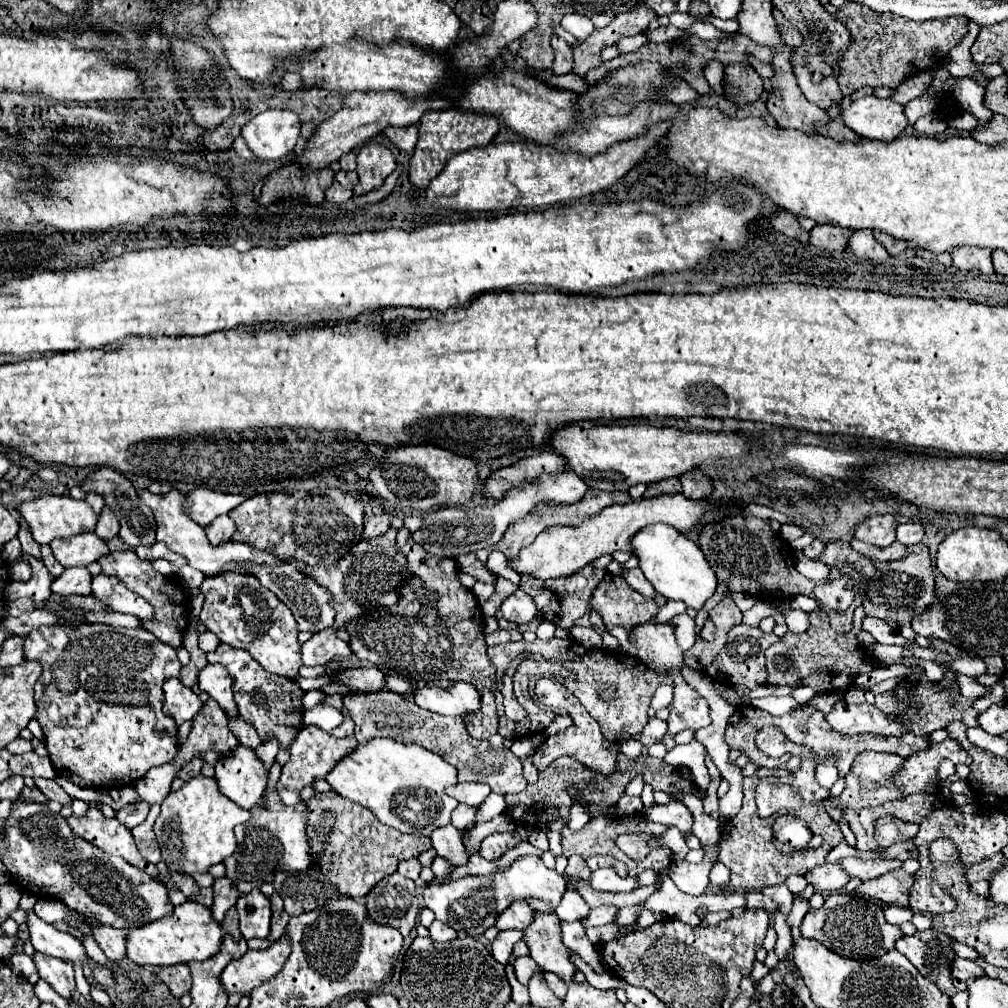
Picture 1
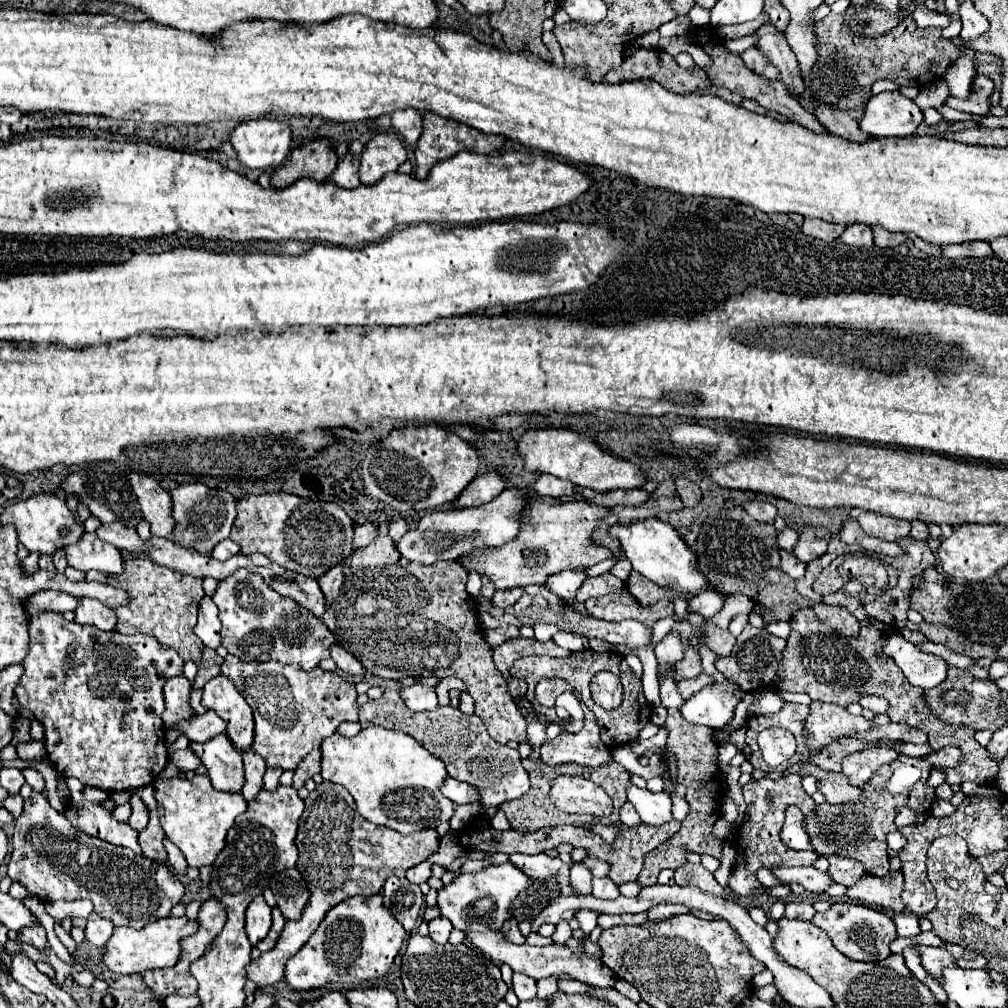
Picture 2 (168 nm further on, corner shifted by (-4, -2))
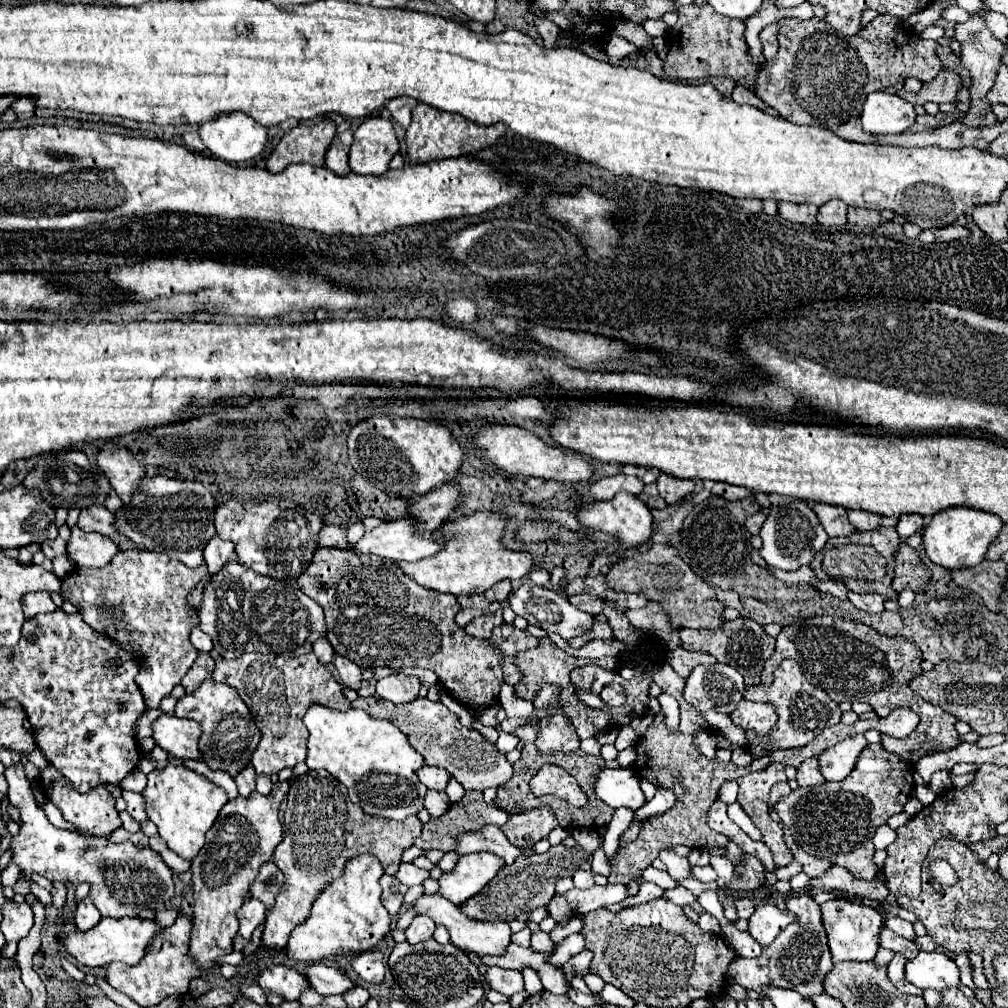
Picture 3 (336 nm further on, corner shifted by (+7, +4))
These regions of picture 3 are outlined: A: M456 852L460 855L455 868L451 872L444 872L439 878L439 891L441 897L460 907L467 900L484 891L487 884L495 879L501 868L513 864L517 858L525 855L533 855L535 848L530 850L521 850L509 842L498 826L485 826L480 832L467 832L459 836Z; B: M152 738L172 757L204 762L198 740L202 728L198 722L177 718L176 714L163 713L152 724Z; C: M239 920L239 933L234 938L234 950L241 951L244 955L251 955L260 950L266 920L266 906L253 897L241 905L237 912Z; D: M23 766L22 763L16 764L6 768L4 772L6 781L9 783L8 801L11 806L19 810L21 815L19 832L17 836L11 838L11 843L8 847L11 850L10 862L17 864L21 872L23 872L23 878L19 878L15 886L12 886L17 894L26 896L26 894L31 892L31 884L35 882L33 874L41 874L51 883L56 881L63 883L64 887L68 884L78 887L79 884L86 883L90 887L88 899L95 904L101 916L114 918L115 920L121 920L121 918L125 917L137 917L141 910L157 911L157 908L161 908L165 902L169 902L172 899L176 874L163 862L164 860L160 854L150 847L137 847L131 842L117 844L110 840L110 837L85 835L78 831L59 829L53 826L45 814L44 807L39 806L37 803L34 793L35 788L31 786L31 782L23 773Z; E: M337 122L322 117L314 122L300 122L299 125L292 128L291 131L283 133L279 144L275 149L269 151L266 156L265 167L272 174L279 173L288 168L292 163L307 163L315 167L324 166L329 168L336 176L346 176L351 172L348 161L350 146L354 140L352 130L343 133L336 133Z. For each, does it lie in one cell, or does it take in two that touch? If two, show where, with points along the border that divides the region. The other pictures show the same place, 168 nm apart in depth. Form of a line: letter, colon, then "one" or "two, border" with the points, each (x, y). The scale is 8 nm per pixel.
A: two, border (460, 855), (476, 851), (491, 851), (506, 864)
B: one
C: two, border (263, 923), (252, 932), (248, 939), (238, 935)
D: one
E: two, border (336, 133), (324, 153), (324, 164)

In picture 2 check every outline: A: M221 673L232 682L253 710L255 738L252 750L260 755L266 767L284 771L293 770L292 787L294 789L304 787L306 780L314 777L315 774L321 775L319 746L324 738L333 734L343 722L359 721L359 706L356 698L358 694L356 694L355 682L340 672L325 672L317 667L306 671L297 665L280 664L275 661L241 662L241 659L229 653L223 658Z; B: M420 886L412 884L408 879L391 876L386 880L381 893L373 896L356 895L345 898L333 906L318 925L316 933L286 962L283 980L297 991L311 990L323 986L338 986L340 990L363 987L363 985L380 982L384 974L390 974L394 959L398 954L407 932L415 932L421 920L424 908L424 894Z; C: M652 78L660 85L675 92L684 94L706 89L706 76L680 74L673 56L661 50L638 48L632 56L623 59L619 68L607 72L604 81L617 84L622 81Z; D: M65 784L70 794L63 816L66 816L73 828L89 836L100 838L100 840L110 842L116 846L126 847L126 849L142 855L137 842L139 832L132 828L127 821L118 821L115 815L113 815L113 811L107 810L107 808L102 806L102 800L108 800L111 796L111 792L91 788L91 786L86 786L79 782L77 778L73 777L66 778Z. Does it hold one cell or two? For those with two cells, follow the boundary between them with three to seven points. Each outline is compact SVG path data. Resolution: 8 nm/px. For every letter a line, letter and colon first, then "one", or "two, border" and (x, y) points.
A: two, border (318, 748), (314, 748), (298, 764), (295, 770)
B: two, border (381, 893), (383, 905), (406, 932)
C: one
D: one

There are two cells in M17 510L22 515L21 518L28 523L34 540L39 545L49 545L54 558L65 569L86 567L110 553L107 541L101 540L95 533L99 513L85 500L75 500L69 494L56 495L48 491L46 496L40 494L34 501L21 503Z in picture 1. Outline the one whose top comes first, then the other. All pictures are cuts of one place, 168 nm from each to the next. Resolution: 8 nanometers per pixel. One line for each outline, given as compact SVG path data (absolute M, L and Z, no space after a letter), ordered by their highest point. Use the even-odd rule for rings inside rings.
M48 491L46 496L40 494L34 501L27 501L17 506L21 518L28 523L31 536L39 545L49 545L55 538L69 538L82 533L95 532L99 513L96 513L85 500L75 500L69 494L56 495Z
M95 532L69 536L69 538L55 538L49 547L56 561L63 568L86 567L98 562L101 556L110 553L107 541L101 540Z

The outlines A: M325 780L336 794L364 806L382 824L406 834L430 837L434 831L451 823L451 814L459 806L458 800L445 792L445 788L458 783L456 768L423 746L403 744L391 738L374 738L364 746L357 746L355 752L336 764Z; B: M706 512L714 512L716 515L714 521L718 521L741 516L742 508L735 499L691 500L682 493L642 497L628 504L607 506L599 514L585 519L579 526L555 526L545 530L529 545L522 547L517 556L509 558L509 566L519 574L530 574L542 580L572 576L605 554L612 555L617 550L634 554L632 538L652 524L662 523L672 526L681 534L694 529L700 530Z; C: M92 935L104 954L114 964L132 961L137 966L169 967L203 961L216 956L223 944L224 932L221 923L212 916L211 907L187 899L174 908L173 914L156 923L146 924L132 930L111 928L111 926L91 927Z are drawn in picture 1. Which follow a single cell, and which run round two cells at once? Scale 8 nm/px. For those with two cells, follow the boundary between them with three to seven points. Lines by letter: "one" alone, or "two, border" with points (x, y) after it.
A: one
B: one
C: two, border (129, 931), (126, 944), (127, 960)

